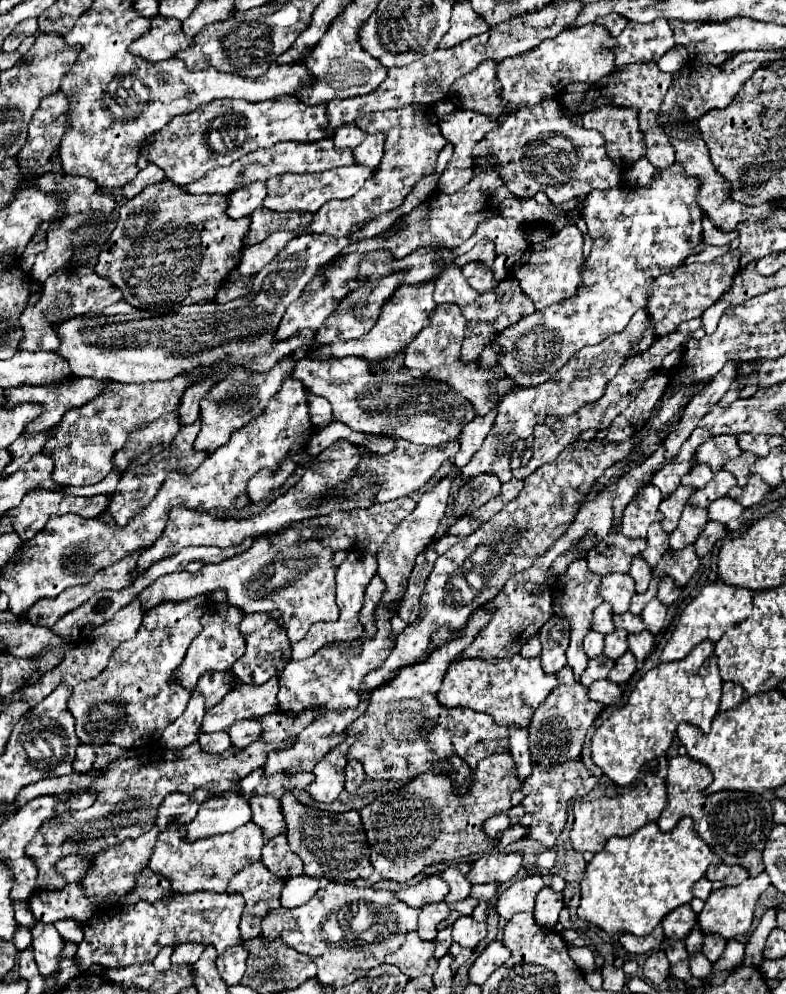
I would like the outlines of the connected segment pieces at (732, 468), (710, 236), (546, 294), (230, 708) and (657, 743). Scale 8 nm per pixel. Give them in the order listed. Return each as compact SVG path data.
M743 452L737 460L729 460L729 464L725 464L725 470L727 472L733 472L733 476L737 478L737 484L739 486L745 486L747 484L747 476L749 476L749 466L757 460L755 454L749 454L749 452Z
M707 214L703 216L703 234L705 234L705 242L715 244L715 246L725 246L731 240L739 237L739 233L735 231L731 231L731 234L725 234L721 230L715 230L715 226L713 226L713 222L709 222Z
M565 226L541 244L531 244L521 260L513 266L513 276L519 280L523 292L535 302L537 310L557 304L575 294L581 284L579 268L583 264L583 234L577 226Z
M273 678L261 686L237 684L219 704L209 708L201 722L201 734L227 732L233 722L241 718L265 716L277 710L279 680Z
M703 640L683 660L661 662L641 676L635 690L629 694L627 704L615 708L611 718L595 730L591 738L591 758L617 786L633 784L639 778L643 764L661 756L669 748L679 722L689 722L699 726L703 732L709 732L711 720L719 710L723 684L717 674L699 676L699 670L711 656L713 644L711 640Z

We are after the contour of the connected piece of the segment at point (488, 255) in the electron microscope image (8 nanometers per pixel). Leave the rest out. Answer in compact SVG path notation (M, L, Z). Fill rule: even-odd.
M483 239L478 242L473 249L455 259L455 266L462 268L465 264L473 261L483 261L489 267L492 266L496 257L494 244L489 239Z

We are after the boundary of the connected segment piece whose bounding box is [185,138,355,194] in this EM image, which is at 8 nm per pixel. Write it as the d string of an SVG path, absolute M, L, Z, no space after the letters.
M331 138L317 140L313 144L281 142L281 144L275 144L273 148L251 152L227 168L215 168L207 172L201 180L195 180L189 186L185 186L185 190L189 194L231 194L233 190L245 184L251 184L255 180L269 180L269 176L279 176L285 172L325 172L331 168L349 166L349 164L355 164L353 152L337 152L337 148L333 148Z

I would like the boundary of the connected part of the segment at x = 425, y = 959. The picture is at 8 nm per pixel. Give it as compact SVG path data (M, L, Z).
M409 932L401 948L389 956L389 964L395 964L405 976L417 978L421 974L433 974L437 960L433 958L433 942L425 942L417 932Z

